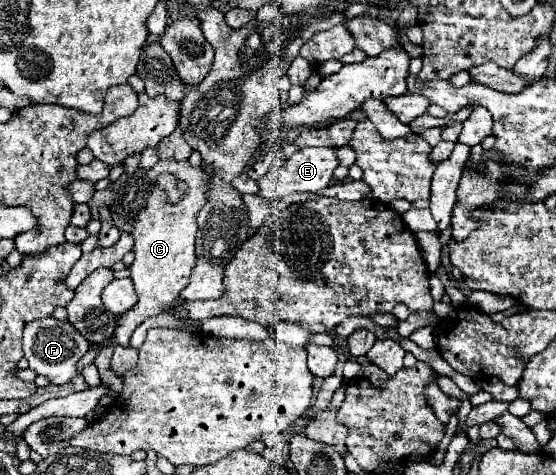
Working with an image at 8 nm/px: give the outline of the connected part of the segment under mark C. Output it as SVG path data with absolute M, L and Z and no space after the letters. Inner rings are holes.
M158 161L156 167L148 171L136 171L126 183L128 185L122 189L122 195L116 197L114 203L110 205L114 225L122 233L126 231L134 237L134 255L136 255L134 263L130 265L130 271L138 303L120 317L116 317L116 329L114 329L114 339L122 347L130 347L130 337L140 323L144 323L148 317L170 311L176 299L180 297L180 291L188 285L190 271L196 263L194 255L194 237L198 231L196 213L206 203L206 189L208 189L204 171L200 167L190 167L188 161ZM160 173L172 173L174 177L182 179L188 185L182 199L176 205L168 205L166 195L156 185L152 185L156 183L156 177Z

